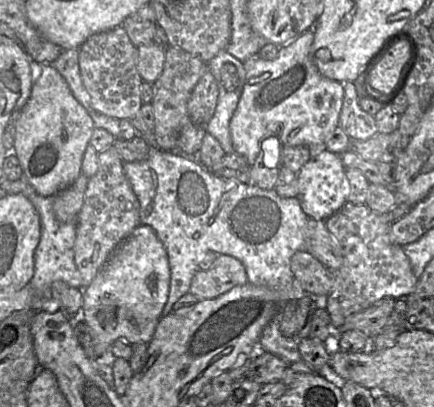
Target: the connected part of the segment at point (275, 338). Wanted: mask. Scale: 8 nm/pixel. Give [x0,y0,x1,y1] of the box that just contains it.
[259,312,303,364]

